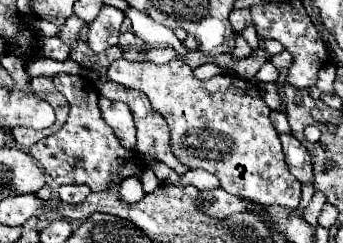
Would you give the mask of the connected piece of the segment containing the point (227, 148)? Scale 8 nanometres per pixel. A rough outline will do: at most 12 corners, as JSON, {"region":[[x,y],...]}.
{"region":[[110,64],[172,154],[234,196],[298,208],[270,108],[230,74]]}

